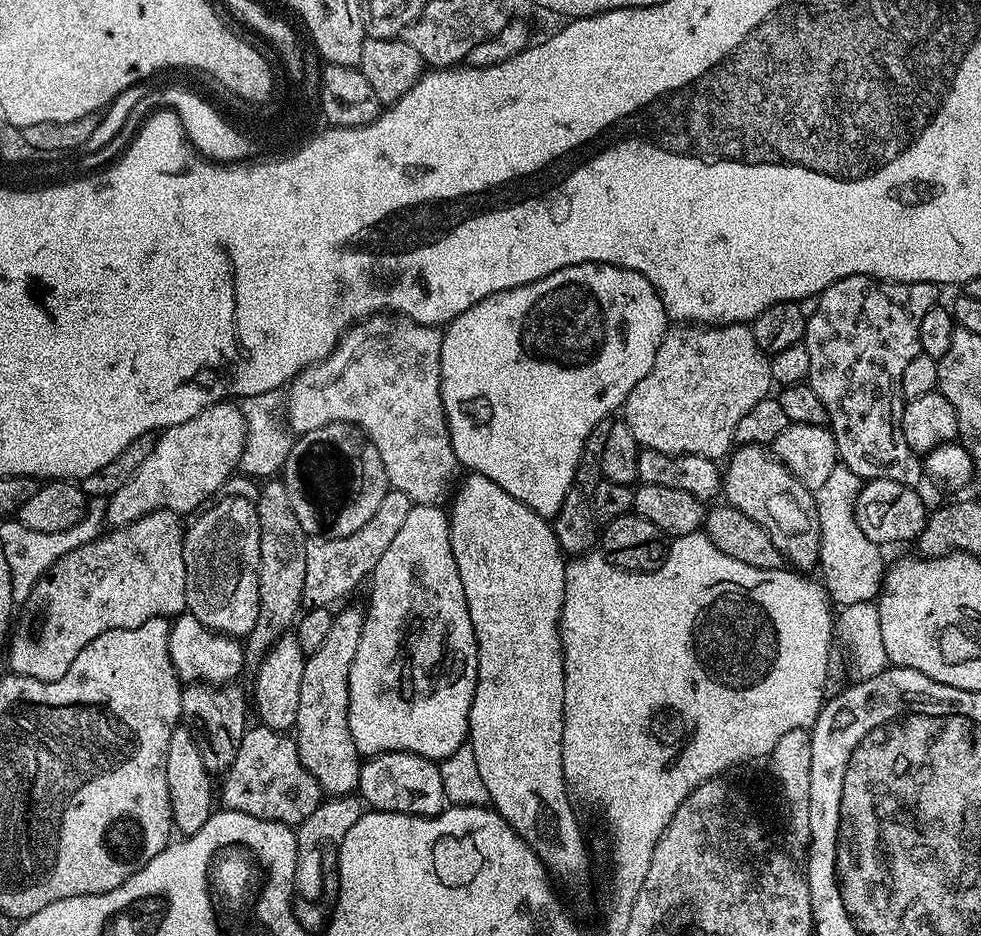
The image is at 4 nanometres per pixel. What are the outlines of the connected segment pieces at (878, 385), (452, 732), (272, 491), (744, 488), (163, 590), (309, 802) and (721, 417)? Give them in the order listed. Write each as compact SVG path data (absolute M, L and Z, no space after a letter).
M847 276L832 283L825 292L815 297L816 309L814 314L806 317L808 325L804 331L802 343L806 350L810 350L810 374L806 383L812 387L814 394L818 394L818 402L826 406L828 415L827 427L832 429L836 439L836 454L841 465L848 467L854 474L860 476L861 481L889 480L899 484L919 485L919 480L925 479L925 465L917 453L906 446L906 434L902 434L902 414L904 413L905 398L902 394L902 374L906 371L906 366L915 356L921 355L920 343L918 342L918 329L922 326L922 317L926 315L926 310L937 307L936 300L937 285L926 282L914 282L913 284L894 284L886 280L874 280L870 276Z
M413 505L405 525L398 530L397 537L390 542L386 554L382 554L378 566L374 566L372 571L370 577L372 593L368 596L368 604L366 603L362 639L358 641L358 654L354 656L354 666L350 666L350 706L348 707L350 738L354 738L354 744L360 751L361 757L377 756L383 752L409 752L439 762L454 754L454 750L458 750L458 746L465 744L468 739L470 706L474 702L474 690L478 682L478 642L474 626L470 622L466 594L462 590L462 578L458 574L453 548L450 546L448 517L447 511L439 505Z
M268 478L261 484L264 485L260 488L260 497L255 497L254 500L260 523L258 622L244 644L244 662L252 670L259 668L260 663L264 660L264 655L272 648L272 644L295 625L302 611L304 587L306 586L306 542L309 537L302 530L302 522L298 522L298 514L294 514L294 506L290 506L290 494L286 494L283 479Z
M745 444L727 457L722 472L722 496L733 508L742 510L746 518L754 518L754 522L758 522L758 526L770 534L774 546L778 546L793 569L815 569L819 565L819 520L813 489L790 474L788 467L777 460L767 447Z
M154 510L142 518L108 530L112 532L105 531L103 534L97 536L95 540L91 540L74 550L70 550L70 554L62 554L62 558L58 558L56 565L40 579L38 586L34 586L30 598L22 606L22 612L25 612L28 616L32 616L33 621L24 620L17 628L15 625L11 629L10 639L7 641L7 643L9 642L8 664L12 667L9 669L17 676L34 678L38 682L54 682L58 678L62 678L62 674L66 674L70 662L74 662L74 658L78 658L78 654L82 654L82 650L86 646L90 646L90 642L94 642L94 638L98 638L98 634L106 634L106 630L137 628L138 626L142 626L142 622L150 622L150 618L154 618L155 616L175 618L181 615L187 609L188 603L186 602L186 562L184 561L184 533L186 531L186 524L185 521L182 522L180 520L183 520L181 513L171 512L170 510Z
M263 726L249 727L238 746L238 754L234 754L234 762L228 767L223 777L224 789L219 789L218 796L224 799L223 807L230 812L250 814L254 818L273 820L279 824L299 826L322 802L322 793L318 782L302 766L302 758L298 754L298 746L291 735L275 732Z
M722 324L719 326L672 326L654 354L650 374L630 390L622 409L623 423L630 426L636 443L641 448L658 450L662 454L681 456L698 454L702 458L723 461L734 448L734 430L750 406L769 399L773 391L772 361L754 342L748 324Z

